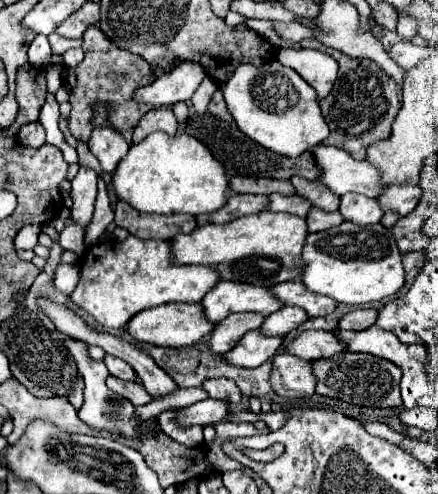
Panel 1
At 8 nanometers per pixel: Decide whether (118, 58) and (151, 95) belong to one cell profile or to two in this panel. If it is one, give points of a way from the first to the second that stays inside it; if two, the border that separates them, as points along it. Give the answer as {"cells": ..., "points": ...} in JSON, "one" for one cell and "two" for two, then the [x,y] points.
{"cells":"two","points":[[153,108],[153,105],[149,103],[135,100],[133,94],[140,87],[151,86],[155,81]]}

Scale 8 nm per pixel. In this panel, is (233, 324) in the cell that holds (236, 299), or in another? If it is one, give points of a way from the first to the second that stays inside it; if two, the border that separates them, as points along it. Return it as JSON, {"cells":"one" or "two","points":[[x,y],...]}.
{"cells":"two","points":[[217,324],[220,321],[223,321],[226,317],[228,317],[228,315],[233,315],[234,313],[256,312],[263,313],[267,316]]}

